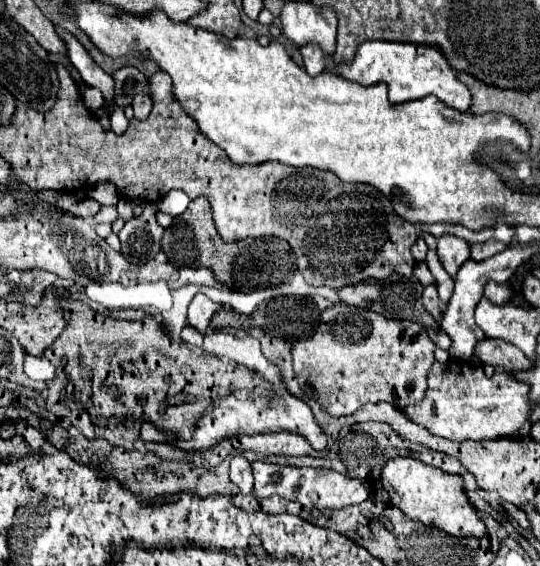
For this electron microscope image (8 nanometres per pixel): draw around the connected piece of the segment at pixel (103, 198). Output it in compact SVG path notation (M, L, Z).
M102 182L88 191L88 197L97 200L99 204L117 204L119 201L119 194L117 189L111 186L110 182Z

